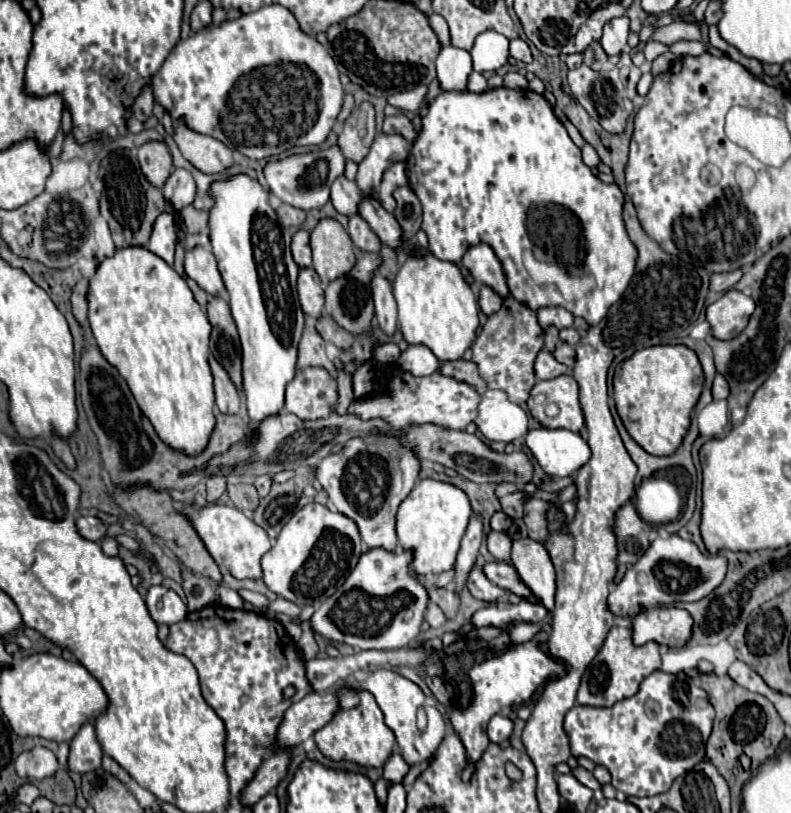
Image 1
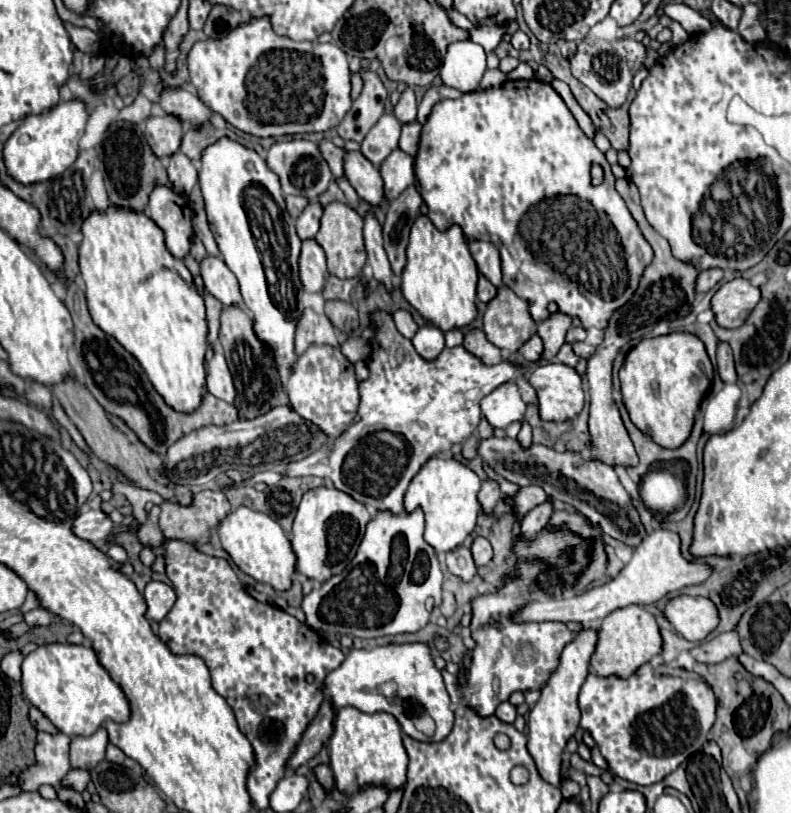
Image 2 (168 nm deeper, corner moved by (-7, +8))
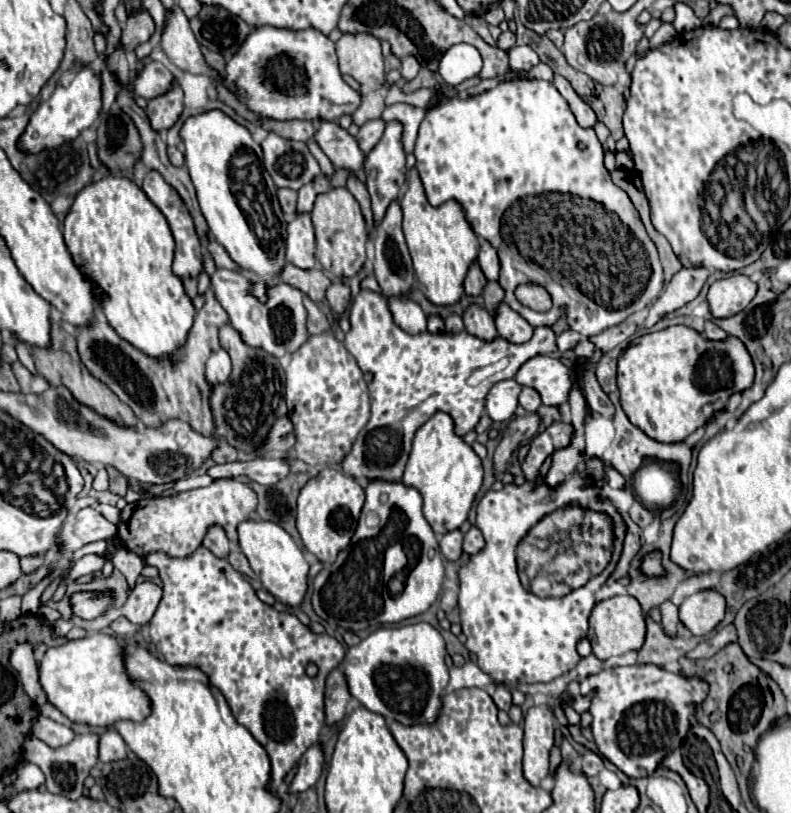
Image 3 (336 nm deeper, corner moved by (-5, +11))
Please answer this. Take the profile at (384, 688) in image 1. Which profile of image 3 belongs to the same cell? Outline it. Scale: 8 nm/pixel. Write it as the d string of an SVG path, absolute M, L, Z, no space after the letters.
M420 622L400 628L386 626L348 648L340 670L346 676L350 694L364 708L384 716L388 722L400 722L404 726L434 724L442 710L442 690L448 684L444 656L444 640L430 624Z

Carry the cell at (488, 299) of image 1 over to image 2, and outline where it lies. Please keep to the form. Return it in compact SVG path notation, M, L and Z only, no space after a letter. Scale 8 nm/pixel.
M484 275L478 277L478 287L476 287L476 297L482 301L482 303L488 303L492 297L496 295L496 287L484 279Z

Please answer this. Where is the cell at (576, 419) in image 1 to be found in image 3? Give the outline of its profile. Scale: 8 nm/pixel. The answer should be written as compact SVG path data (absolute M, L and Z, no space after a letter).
M534 356L518 370L518 384L534 388L544 406L562 406L572 390L572 372L554 356Z

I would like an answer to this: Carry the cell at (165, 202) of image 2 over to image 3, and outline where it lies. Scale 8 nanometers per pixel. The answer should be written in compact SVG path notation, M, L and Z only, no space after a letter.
M150 170L144 178L144 184L142 184L142 190L144 194L150 198L150 202L166 216L168 224L170 224L170 230L174 234L174 240L176 240L176 250L174 250L174 274L176 276L182 276L182 278L188 278L188 276L196 276L200 274L202 270L202 252L200 252L200 240L198 240L198 234L194 230L194 222L192 222L192 216L188 214L180 194L156 172L156 170Z

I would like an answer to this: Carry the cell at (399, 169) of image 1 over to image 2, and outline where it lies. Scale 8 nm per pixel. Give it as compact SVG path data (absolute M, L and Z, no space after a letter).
M396 149L380 163L380 173L384 179L384 199L392 201L414 183L414 159Z

